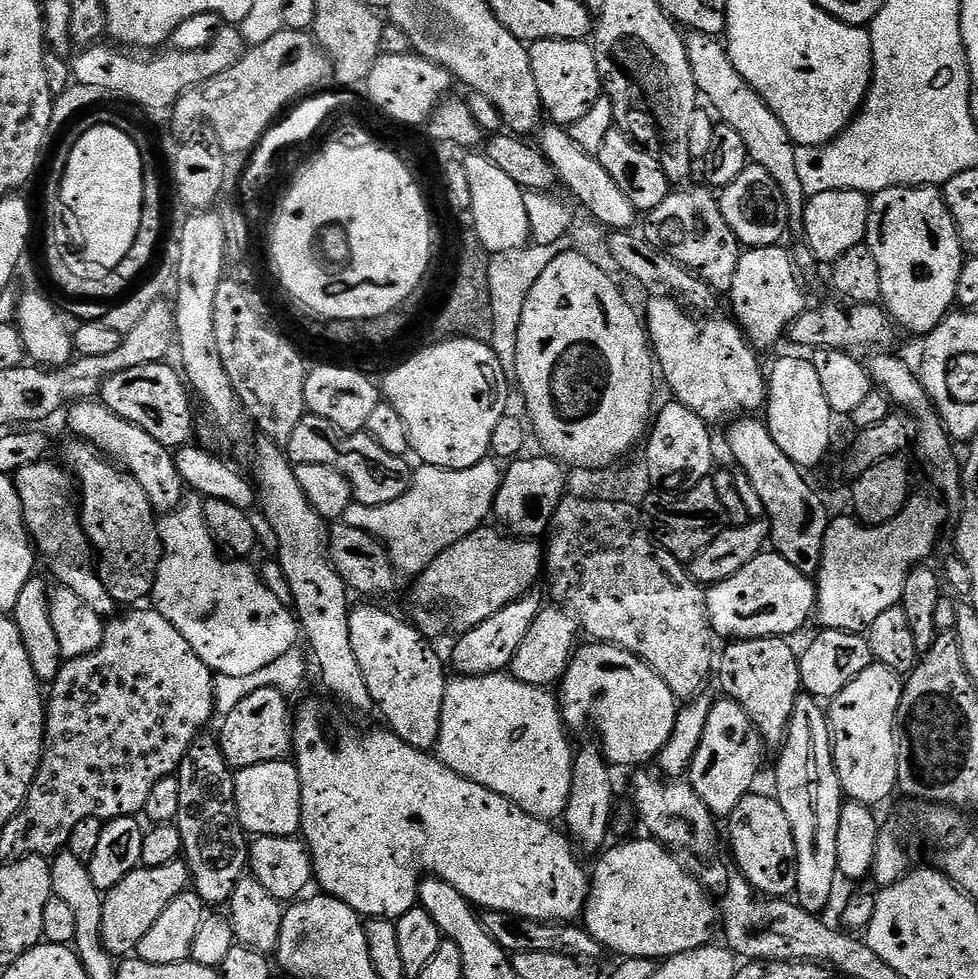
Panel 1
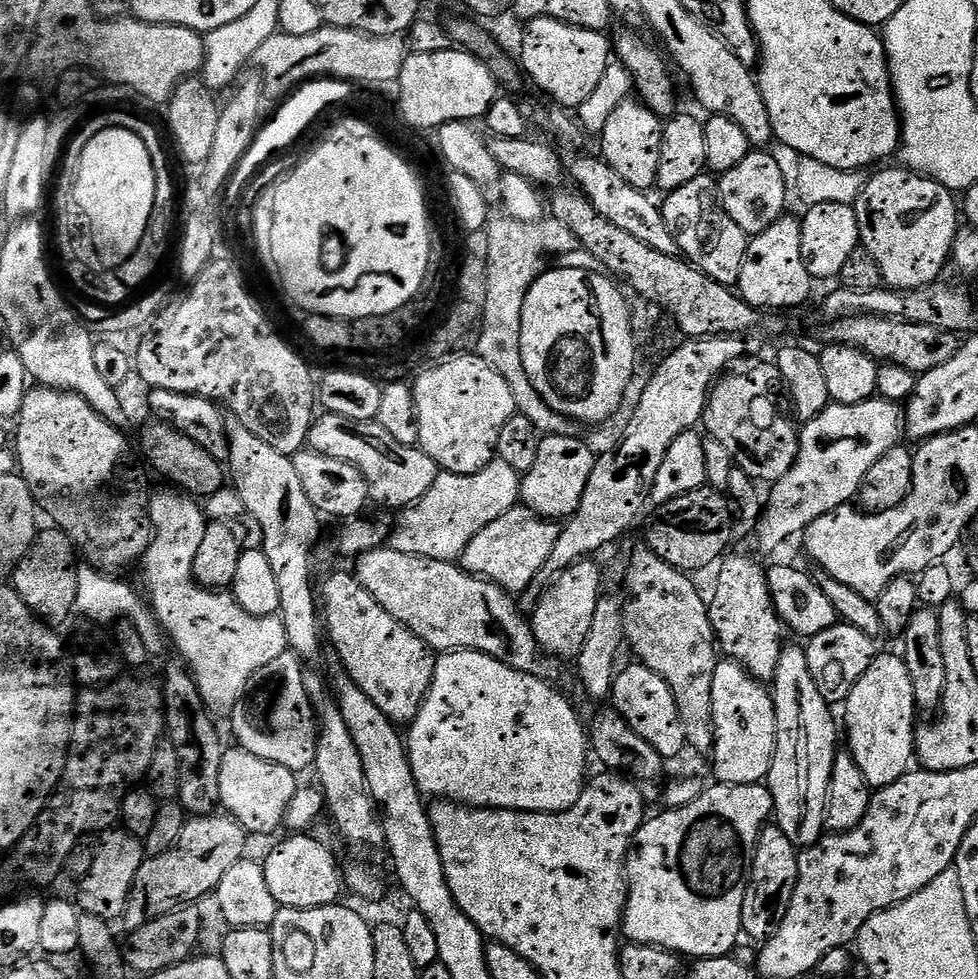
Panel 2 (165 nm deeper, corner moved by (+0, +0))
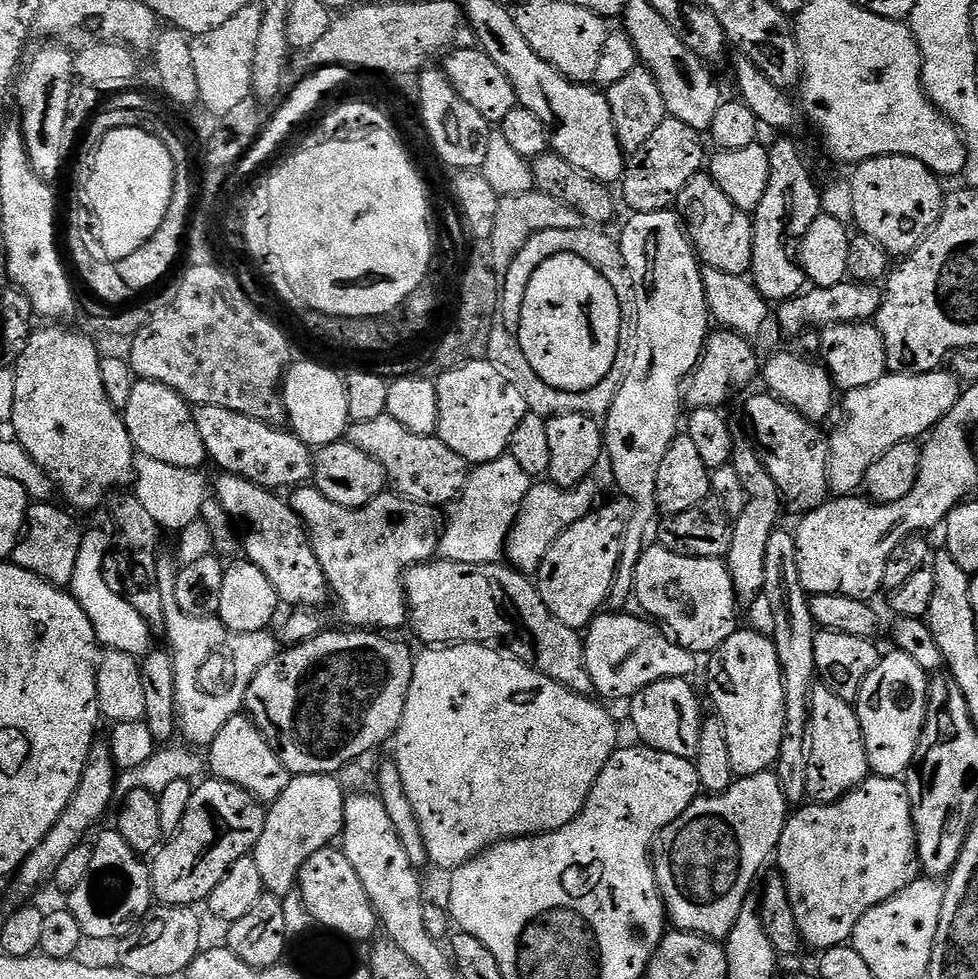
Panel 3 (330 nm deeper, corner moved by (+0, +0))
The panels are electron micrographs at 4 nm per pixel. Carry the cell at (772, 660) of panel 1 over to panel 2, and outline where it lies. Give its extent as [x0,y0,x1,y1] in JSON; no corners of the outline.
[707,555,786,682]

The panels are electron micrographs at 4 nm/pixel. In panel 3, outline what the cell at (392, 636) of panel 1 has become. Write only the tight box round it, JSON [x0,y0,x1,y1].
[214,475,330,610]

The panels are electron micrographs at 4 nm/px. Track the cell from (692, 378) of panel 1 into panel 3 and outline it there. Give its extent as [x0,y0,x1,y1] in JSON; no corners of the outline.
[744,394,829,509]

